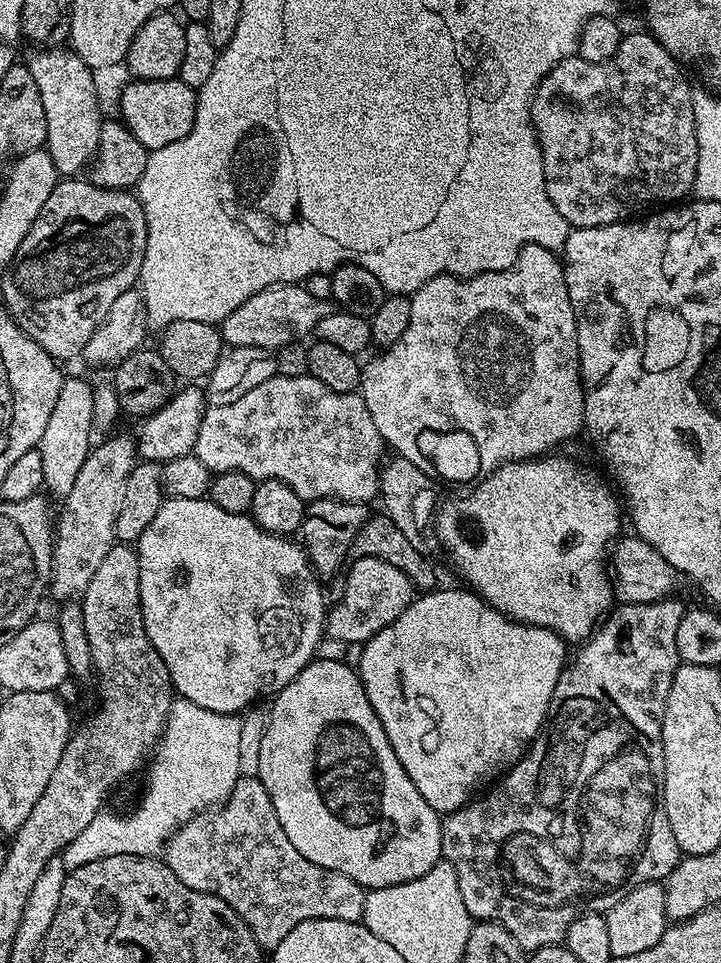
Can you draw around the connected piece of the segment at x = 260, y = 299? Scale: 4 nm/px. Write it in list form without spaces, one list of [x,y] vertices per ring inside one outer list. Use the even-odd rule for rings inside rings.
[[[303,283],[275,284],[246,298],[246,302],[238,306],[238,310],[219,321],[218,327],[220,336],[228,348],[258,346],[265,350],[275,350],[287,344],[307,341],[315,333],[318,322],[322,322],[322,318],[327,318],[336,311],[337,305],[331,299],[314,298],[304,288]]]

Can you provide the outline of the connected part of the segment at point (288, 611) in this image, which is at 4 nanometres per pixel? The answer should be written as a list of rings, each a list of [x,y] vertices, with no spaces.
[[[168,498],[161,503],[154,514],[154,522],[142,530],[140,539],[134,547],[138,554],[138,570],[140,571],[140,605],[142,618],[146,626],[146,634],[158,650],[158,658],[166,662],[166,670],[172,679],[175,695],[181,700],[194,702],[194,706],[206,706],[206,710],[214,710],[218,714],[231,716],[243,713],[247,704],[255,702],[259,696],[275,694],[282,691],[301,670],[314,659],[318,642],[326,635],[326,603],[324,592],[320,589],[321,577],[308,560],[308,554],[295,539],[286,536],[275,536],[273,532],[262,530],[251,515],[239,512],[232,514],[230,510],[222,510],[210,498],[195,500],[194,498]]]

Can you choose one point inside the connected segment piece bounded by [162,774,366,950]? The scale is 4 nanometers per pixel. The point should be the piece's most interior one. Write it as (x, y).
(240, 853)

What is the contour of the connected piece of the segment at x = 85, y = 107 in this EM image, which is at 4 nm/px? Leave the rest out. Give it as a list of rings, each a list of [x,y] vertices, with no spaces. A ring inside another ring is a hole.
[[[64,46],[41,47],[32,57],[27,57],[26,63],[46,110],[46,154],[61,177],[75,177],[91,165],[98,150],[102,115],[93,69],[88,68],[76,52]]]

